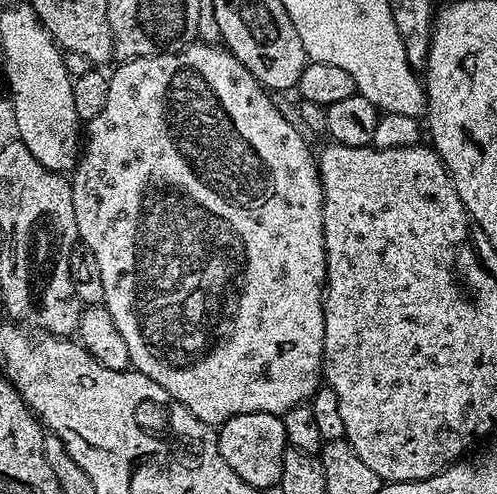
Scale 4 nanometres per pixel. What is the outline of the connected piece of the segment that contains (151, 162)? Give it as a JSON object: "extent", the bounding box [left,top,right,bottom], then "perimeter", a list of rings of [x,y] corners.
{"extent":[70,43,328,427],"perimeter":[[[188,43],[177,53],[161,51],[154,57],[133,57],[111,70],[106,107],[102,107],[98,119],[87,122],[88,142],[83,142],[82,156],[77,160],[70,180],[79,240],[98,258],[98,267],[102,270],[103,306],[114,315],[114,324],[122,339],[126,339],[131,368],[154,379],[162,391],[169,393],[172,400],[190,410],[202,423],[220,427],[231,421],[234,415],[283,415],[294,406],[305,404],[320,388],[324,367],[324,291],[328,264],[320,167],[304,142],[305,134],[288,122],[287,115],[272,102],[273,94],[250,71],[246,71],[244,64],[229,49],[220,43],[208,44],[212,43]]]}

